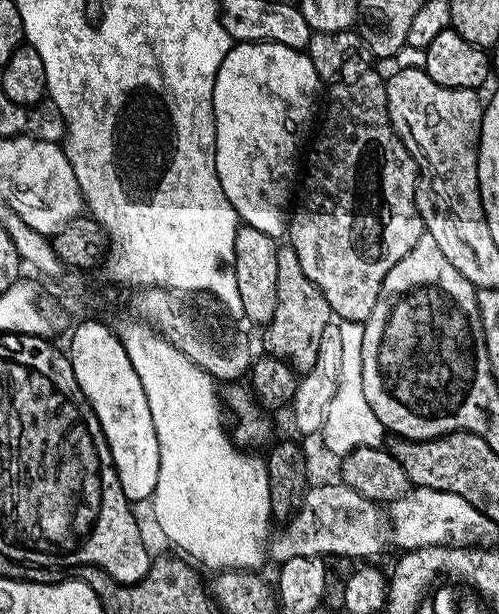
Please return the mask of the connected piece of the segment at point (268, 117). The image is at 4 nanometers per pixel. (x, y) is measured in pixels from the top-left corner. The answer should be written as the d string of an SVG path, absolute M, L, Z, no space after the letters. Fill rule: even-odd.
M242 41L234 44L223 59L215 79L213 88L213 114L217 124L215 167L219 183L231 207L235 207L238 218L244 224L255 227L275 239L284 238L287 233L287 210L291 205L289 188L293 185L293 172L297 169L297 148L301 145L301 137L310 136L309 124L313 121L317 85L319 86L319 78L308 52L283 47L283 43L270 41Z

